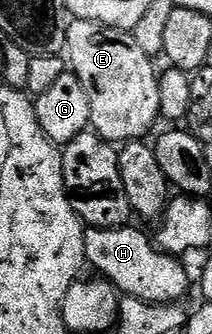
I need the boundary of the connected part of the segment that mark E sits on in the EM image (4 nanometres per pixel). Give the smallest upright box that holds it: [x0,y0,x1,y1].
[63,19,161,145]

